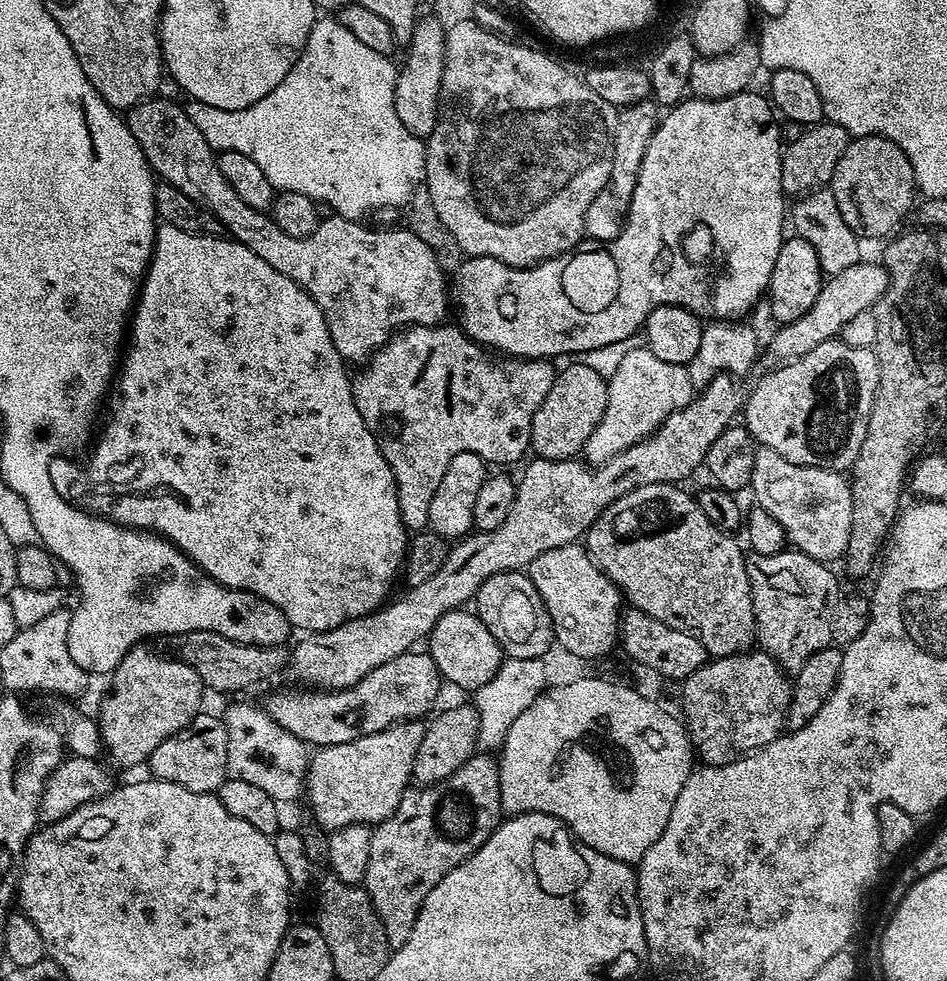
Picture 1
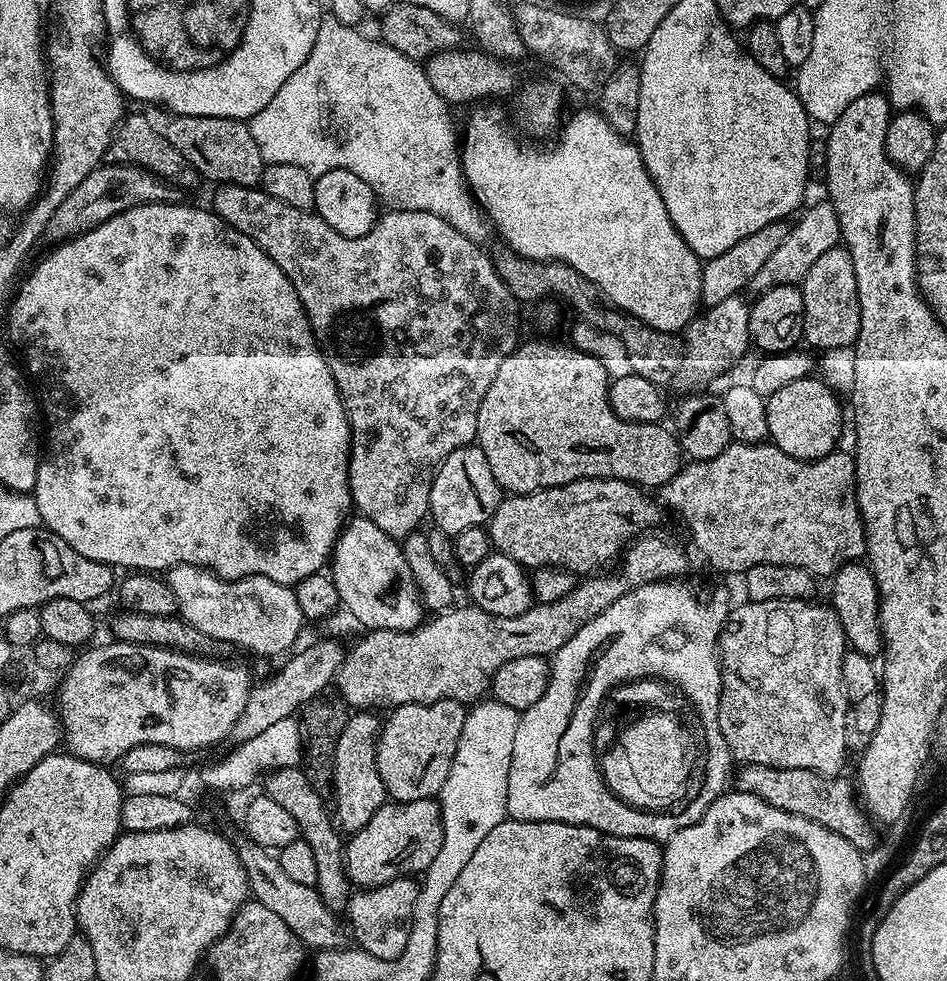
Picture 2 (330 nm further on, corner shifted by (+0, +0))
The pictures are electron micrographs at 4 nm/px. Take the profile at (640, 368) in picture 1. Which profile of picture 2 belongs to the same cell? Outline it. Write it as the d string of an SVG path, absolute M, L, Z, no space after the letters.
M743 295L739 296L731 296L730 298L726 298L726 302L718 302L717 304L705 307L703 311L695 316L692 319L692 323L688 325L686 329L686 335L688 335L688 348L686 344L686 355L683 357L682 360L682 368L683 371L686 373L688 371L688 376L692 380L708 380L711 376L720 376L723 374L724 371L727 370L728 367L731 366L732 363L735 362L736 359L739 358L740 355L743 354L747 348L750 348L750 341L748 339L748 335L750 334L750 318L748 317L748 309L750 307L749 301Z

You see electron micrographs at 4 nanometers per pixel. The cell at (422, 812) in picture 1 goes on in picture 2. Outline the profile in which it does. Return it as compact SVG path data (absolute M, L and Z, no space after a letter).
M405 878L403 880L395 880L394 882L386 882L385 884L379 884L377 888L365 888L363 890L356 890L349 895L348 903L346 905L346 913L348 912L348 920L352 923L352 934L350 930L350 936L354 939L355 947L361 948L362 951L366 951L368 954L374 954L377 958L394 959L398 958L404 950L406 950L406 942L408 941L408 925L412 922L412 915L414 914L414 902L418 898L418 884L415 879Z

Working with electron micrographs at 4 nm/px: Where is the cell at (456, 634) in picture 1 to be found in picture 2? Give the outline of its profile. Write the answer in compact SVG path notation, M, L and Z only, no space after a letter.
M359 514L353 515L340 531L340 537L332 548L330 557L330 575L340 595L341 605L364 627L364 630L398 630L408 632L416 628L425 619L426 609L420 602L414 574L406 566L403 547L390 534L378 530L370 518Z

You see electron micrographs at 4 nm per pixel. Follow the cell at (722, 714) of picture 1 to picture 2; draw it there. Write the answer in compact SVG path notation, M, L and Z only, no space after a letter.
M807 599L803 600L748 600L743 602L729 611L723 629L720 633L720 643L718 645L718 655L720 657L720 705L718 706L718 726L722 730L722 738L726 742L728 752L731 754L733 761L740 764L757 764L758 766L778 766L779 768L801 768L802 770L814 770L822 773L823 776L834 776L841 771L840 767L844 764L844 751L848 748L848 707L850 701L848 695L844 693L844 683L842 682L842 662L846 651L846 641L844 639L844 631L842 630L842 622L838 622L838 614L827 603L824 604L808 604Z

